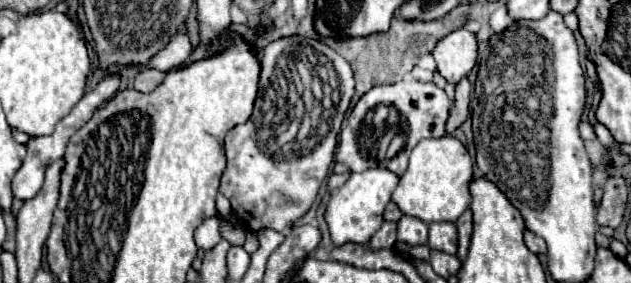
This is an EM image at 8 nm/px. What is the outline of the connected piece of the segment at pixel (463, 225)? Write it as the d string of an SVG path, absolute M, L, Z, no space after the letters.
M467 209L459 219L457 219L457 233L459 233L459 247L457 247L457 257L463 261L463 257L469 251L469 241L471 241L471 227L473 227L473 219L471 219L471 211Z

